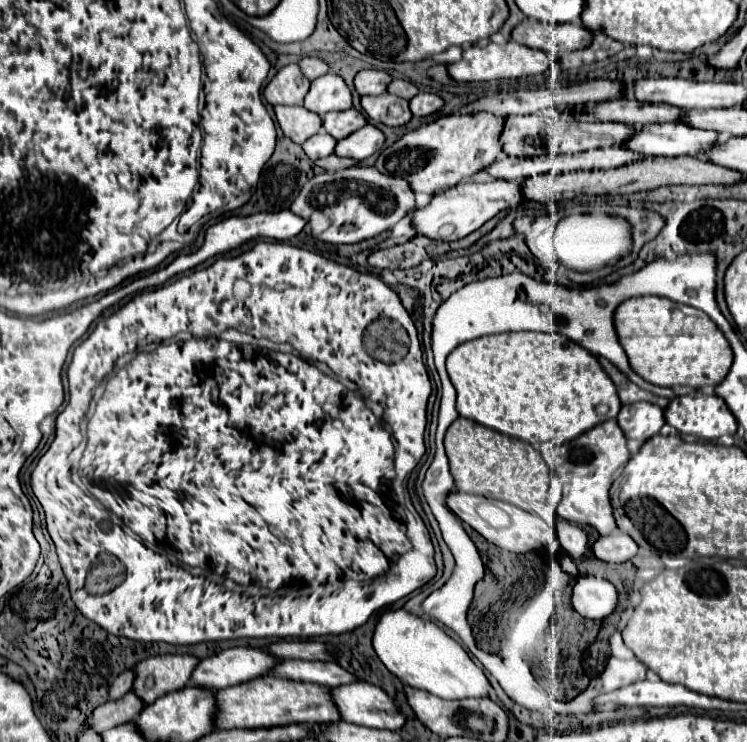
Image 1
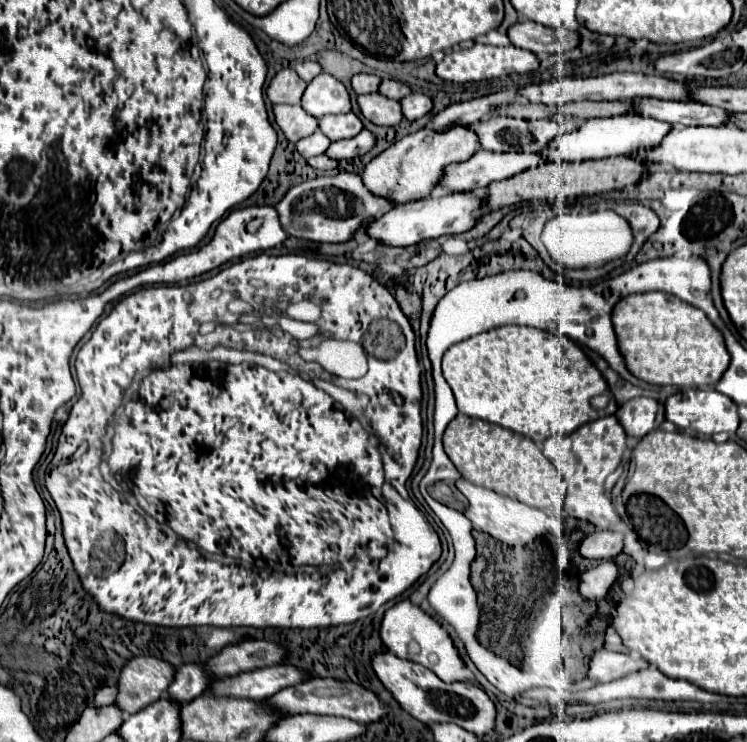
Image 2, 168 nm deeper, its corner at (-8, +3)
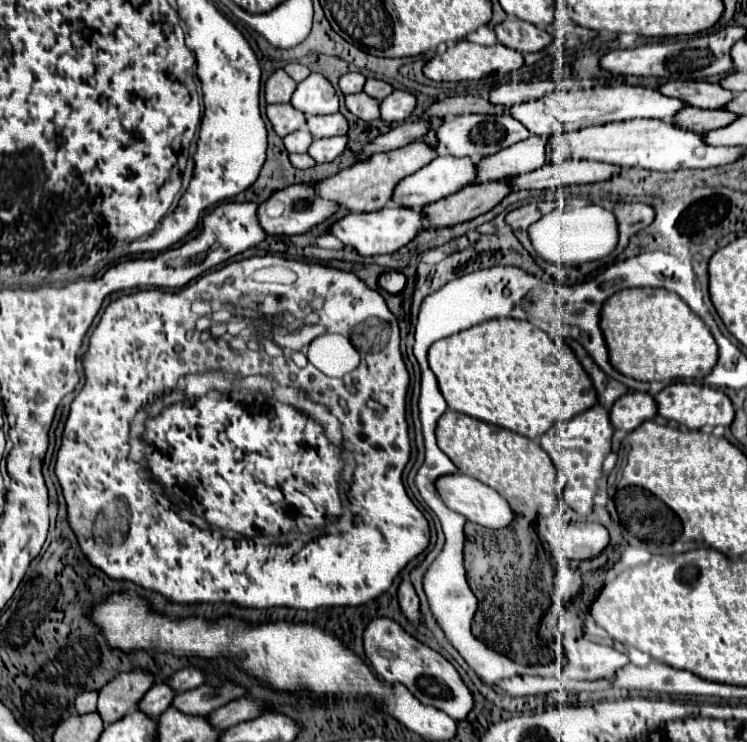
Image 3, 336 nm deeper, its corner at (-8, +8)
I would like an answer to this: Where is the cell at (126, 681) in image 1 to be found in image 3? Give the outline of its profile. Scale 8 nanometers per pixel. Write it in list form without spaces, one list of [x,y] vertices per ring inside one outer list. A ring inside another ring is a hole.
[[[84,692],[76,698],[76,710],[78,714],[86,714],[86,712],[96,712],[96,702],[98,702],[98,692]]]

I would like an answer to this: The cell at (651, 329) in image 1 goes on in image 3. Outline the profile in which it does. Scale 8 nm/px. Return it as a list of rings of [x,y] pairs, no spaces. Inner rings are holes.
[[[660,288],[620,290],[604,302],[600,318],[610,362],[624,376],[642,382],[704,378],[718,362],[718,346],[712,332],[674,292]]]

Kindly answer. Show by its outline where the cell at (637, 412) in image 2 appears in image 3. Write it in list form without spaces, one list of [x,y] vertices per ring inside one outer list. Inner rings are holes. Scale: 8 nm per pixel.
[[[630,392],[620,396],[610,410],[610,420],[616,430],[632,432],[642,422],[652,420],[658,414],[656,400],[646,392]]]

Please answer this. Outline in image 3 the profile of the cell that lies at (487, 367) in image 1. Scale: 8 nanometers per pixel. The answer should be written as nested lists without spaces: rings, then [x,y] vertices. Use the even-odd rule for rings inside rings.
[[[514,318],[486,320],[464,332],[438,340],[428,352],[428,362],[438,378],[440,392],[444,394],[450,410],[508,428],[530,440],[548,432],[556,420],[570,420],[598,404],[592,378],[584,372],[584,366],[576,358],[574,350],[566,344],[558,346],[544,330],[536,328],[534,324]]]

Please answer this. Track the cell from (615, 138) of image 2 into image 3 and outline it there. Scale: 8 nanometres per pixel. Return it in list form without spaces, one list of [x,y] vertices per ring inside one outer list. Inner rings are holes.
[[[530,136],[524,142],[518,142],[504,152],[494,154],[492,158],[480,160],[480,178],[476,182],[500,180],[506,176],[526,174],[530,170],[542,168],[548,164],[548,138]]]

